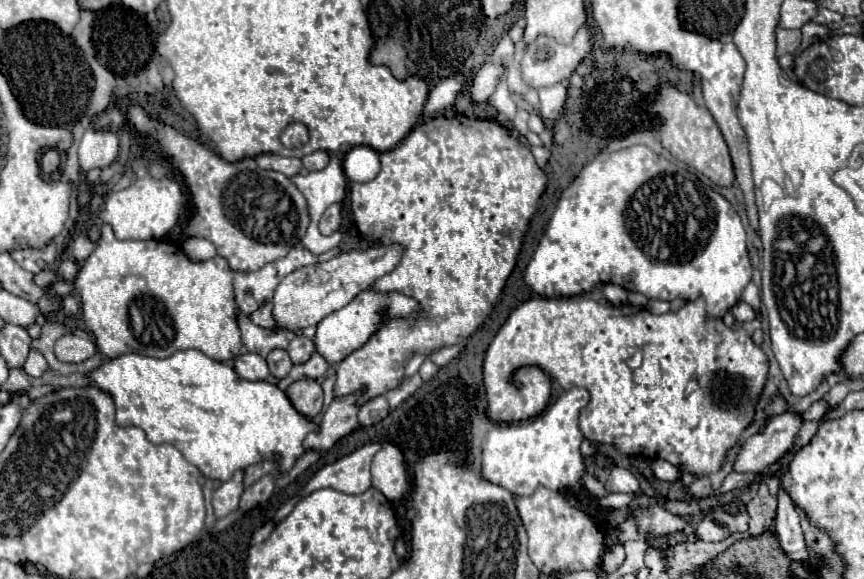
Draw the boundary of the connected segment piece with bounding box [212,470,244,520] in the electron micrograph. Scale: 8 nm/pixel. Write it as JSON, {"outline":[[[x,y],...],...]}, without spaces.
{"outline":[[[240,470],[212,494],[214,516],[220,520],[220,518],[232,514],[238,508],[242,492],[244,492],[244,488],[242,488],[242,470]]]}

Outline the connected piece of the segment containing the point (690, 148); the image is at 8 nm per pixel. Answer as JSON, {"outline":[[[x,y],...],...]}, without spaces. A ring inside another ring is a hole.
{"outline":[[[662,84],[660,86],[660,96],[656,96],[656,100],[652,102],[652,108],[648,108],[648,112],[652,112],[652,116],[656,116],[660,120],[660,144],[680,162],[696,168],[698,172],[702,172],[704,176],[708,176],[712,182],[720,184],[720,186],[728,186],[734,182],[734,168],[730,162],[730,154],[728,154],[728,146],[712,118],[712,114],[708,112],[708,108],[698,106],[690,94],[680,92],[674,84]]]}

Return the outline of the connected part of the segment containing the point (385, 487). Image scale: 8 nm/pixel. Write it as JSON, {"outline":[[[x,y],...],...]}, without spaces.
{"outline":[[[384,444],[380,452],[376,452],[372,460],[372,486],[392,502],[402,500],[408,494],[410,476],[404,456],[396,446]]]}

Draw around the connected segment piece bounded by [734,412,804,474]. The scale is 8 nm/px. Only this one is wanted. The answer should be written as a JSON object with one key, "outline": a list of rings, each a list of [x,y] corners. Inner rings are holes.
{"outline":[[[784,412],[784,416],[772,418],[772,422],[760,434],[746,440],[746,444],[738,452],[734,470],[760,474],[768,464],[776,462],[784,452],[790,450],[802,424],[804,420],[800,420],[800,416],[792,412]]]}

